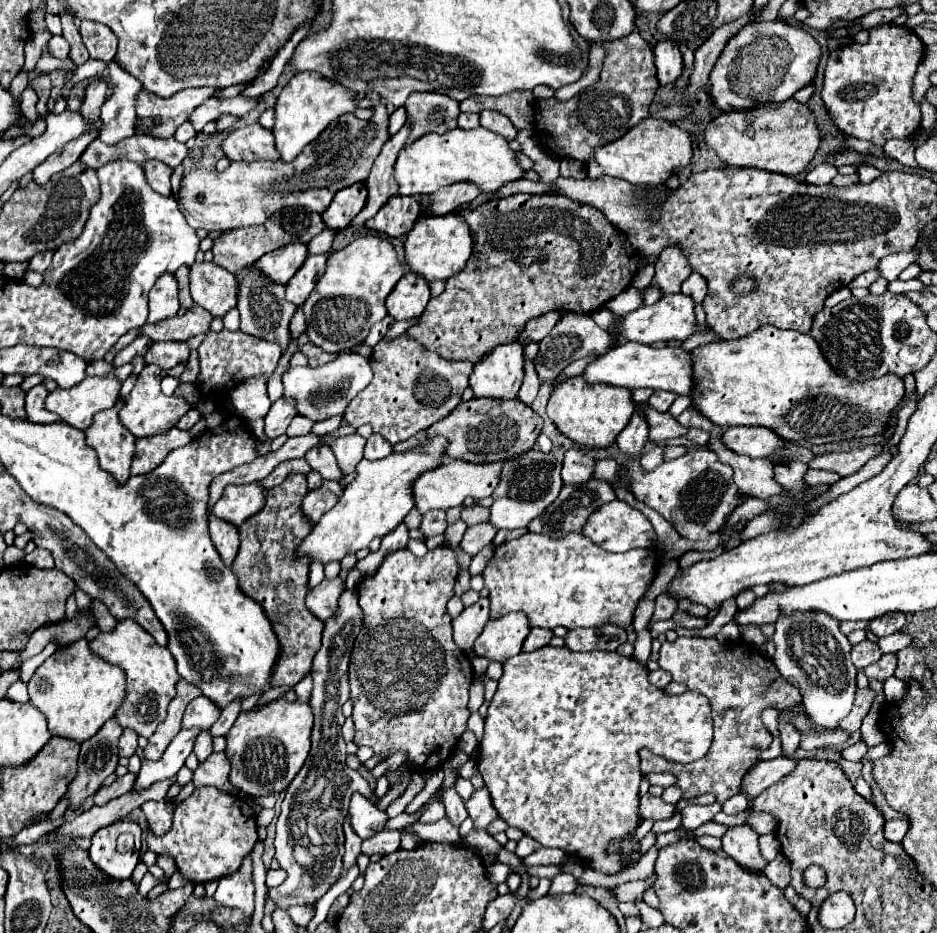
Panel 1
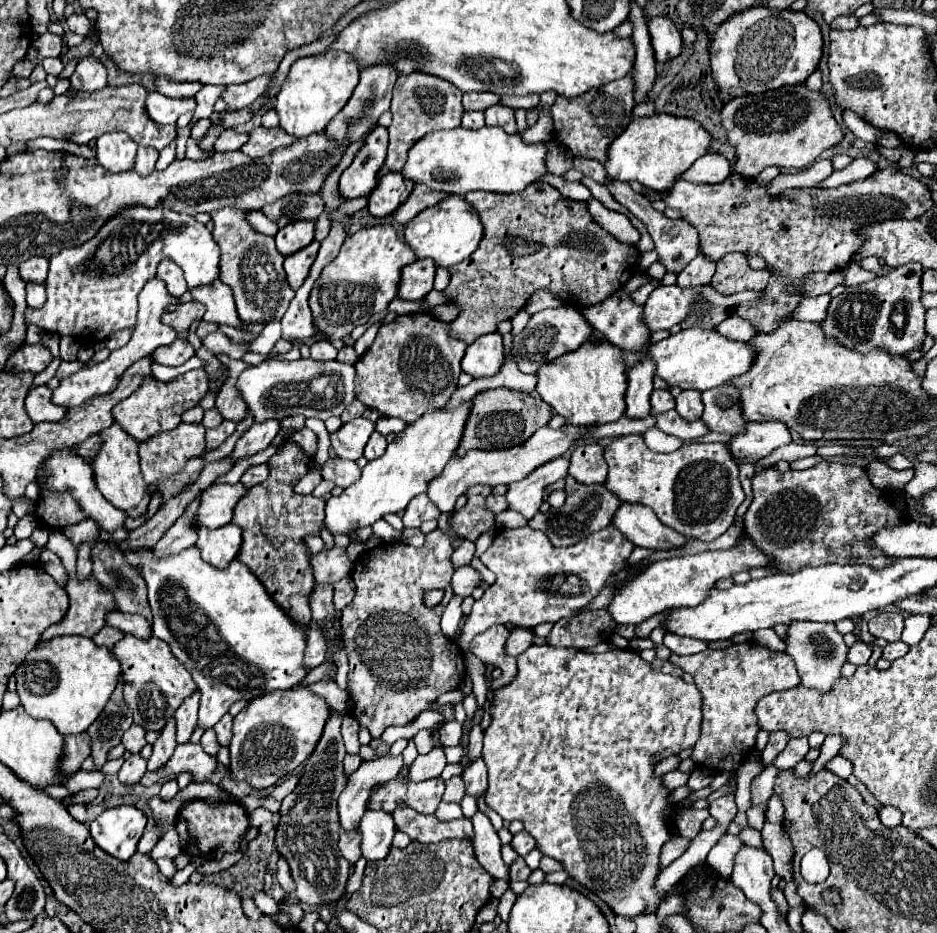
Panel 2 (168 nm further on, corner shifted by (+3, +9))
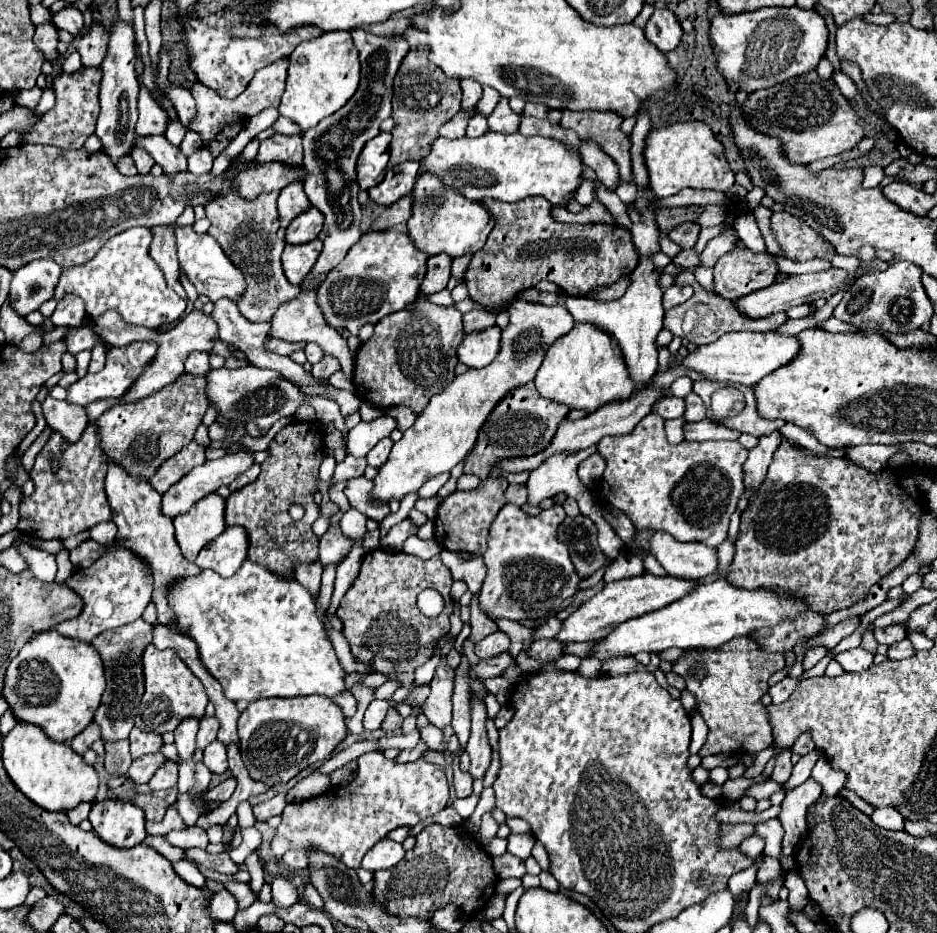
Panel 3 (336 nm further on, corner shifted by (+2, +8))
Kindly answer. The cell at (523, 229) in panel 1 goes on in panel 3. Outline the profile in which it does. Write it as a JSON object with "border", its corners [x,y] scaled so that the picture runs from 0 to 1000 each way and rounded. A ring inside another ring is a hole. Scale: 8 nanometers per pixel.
{"border":[[[561,211],[559,215],[551,215],[551,218],[521,213],[521,215],[514,215],[514,220],[529,235],[529,241],[527,241],[517,267],[506,271],[495,299],[499,305],[502,318],[521,331],[538,329],[557,310],[570,308],[578,299],[593,303],[608,318],[623,318],[625,314],[634,312],[638,305],[647,308],[647,305],[657,303],[662,297],[672,295],[681,284],[681,271],[677,267],[674,254],[668,243],[642,241],[642,239],[634,239],[634,241],[593,239],[587,233],[587,220],[585,220],[585,215],[581,215],[581,211]]]}

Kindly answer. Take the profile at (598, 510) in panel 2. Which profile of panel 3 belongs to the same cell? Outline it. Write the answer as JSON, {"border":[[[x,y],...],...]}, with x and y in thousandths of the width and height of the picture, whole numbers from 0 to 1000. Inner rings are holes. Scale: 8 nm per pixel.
{"border":[[[604,554],[604,558],[596,567],[596,573],[598,580],[608,584],[608,599],[619,621],[634,616],[649,603],[649,597],[642,593],[636,580],[636,563],[628,554]]]}

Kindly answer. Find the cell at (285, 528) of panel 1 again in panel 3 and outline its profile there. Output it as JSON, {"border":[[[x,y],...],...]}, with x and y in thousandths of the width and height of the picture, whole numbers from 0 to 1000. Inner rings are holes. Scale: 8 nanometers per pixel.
{"border":[[[312,451],[299,460],[286,477],[286,490],[280,496],[275,513],[252,528],[245,528],[241,537],[241,563],[258,563],[265,569],[265,599],[284,606],[301,618],[312,618],[312,606],[316,601],[335,601],[339,597],[339,576],[333,571],[333,561],[342,552],[335,528],[339,526],[339,501],[348,483],[342,456],[342,451]],[[312,539],[327,546],[327,552],[320,558],[314,558],[307,552]]]}

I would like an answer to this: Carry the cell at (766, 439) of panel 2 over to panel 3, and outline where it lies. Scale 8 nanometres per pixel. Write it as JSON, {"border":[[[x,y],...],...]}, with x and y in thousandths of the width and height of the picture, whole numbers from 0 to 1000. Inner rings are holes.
{"border":[[[828,462],[828,464],[822,464],[818,468],[811,468],[809,479],[805,479],[800,483],[798,494],[794,496],[794,528],[792,528],[787,541],[790,550],[796,546],[798,533],[803,533],[809,526],[809,522],[813,520],[813,516],[818,513],[820,498],[824,496],[824,488],[832,479],[832,473],[835,473],[835,466]]]}

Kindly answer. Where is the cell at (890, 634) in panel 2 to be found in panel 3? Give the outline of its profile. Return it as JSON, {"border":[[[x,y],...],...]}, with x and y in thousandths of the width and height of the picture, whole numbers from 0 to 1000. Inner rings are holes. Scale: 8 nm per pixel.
{"border":[[[961,668],[961,670],[950,670],[950,672],[943,672],[943,674],[935,674],[933,683],[935,683],[937,689],[954,691],[954,689],[958,689],[958,687],[963,687],[963,685],[967,683],[967,678],[965,678],[965,670]]]}

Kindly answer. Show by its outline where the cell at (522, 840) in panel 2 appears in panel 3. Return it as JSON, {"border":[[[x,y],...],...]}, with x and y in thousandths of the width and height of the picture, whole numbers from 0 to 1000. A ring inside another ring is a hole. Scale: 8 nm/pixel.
{"border":[[[557,893],[557,895],[542,895],[542,912],[555,921],[564,921],[566,912],[570,908],[570,897],[566,893]]]}

